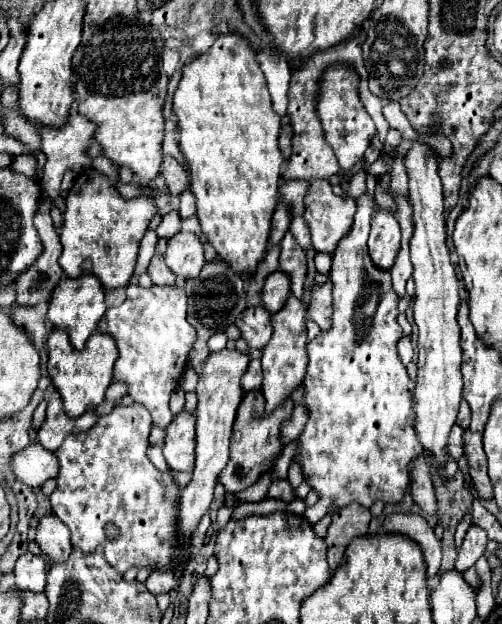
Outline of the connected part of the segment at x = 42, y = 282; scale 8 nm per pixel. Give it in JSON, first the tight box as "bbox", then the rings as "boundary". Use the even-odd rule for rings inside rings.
{"bbox":[16,192,64,306],"boundary":[[[42,192],[40,204],[38,204],[38,210],[36,210],[36,216],[34,216],[34,224],[36,224],[36,230],[38,230],[38,236],[40,236],[40,240],[42,240],[42,248],[44,248],[44,250],[42,250],[40,258],[32,262],[32,268],[26,268],[26,270],[18,276],[20,280],[16,280],[16,284],[18,284],[18,296],[16,296],[16,300],[18,300],[20,304],[26,304],[26,306],[36,306],[36,304],[40,304],[42,300],[50,300],[52,290],[56,288],[56,284],[60,282],[60,278],[62,278],[62,274],[64,274],[62,268],[60,268],[60,264],[58,264],[58,258],[60,258],[60,252],[62,252],[62,244],[60,244],[58,232],[56,232],[54,226],[52,226],[50,210],[52,210],[52,200]]]}

